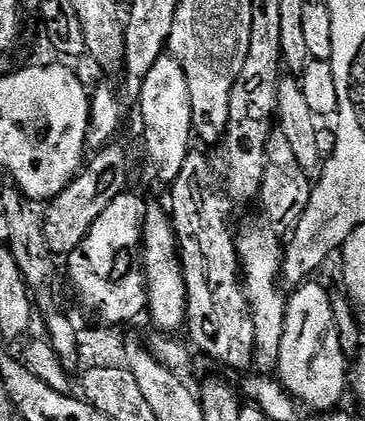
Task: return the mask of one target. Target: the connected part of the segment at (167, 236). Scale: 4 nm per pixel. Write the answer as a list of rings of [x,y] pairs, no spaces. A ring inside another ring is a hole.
[[[148,206],[143,216],[143,245],[141,266],[147,276],[146,314],[163,333],[175,333],[187,321],[187,286],[183,276],[183,262],[179,259],[179,241],[175,238],[175,224],[170,214],[159,207]]]

